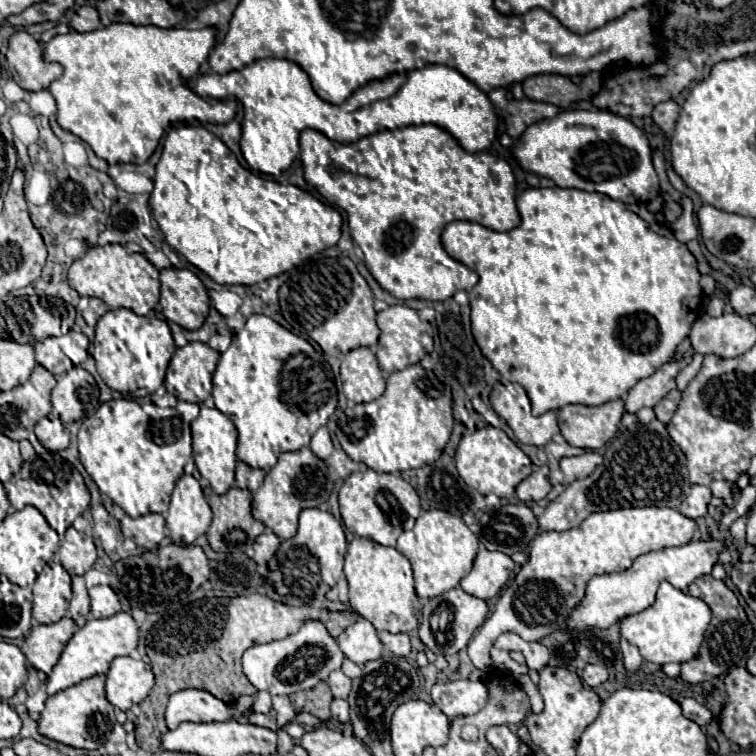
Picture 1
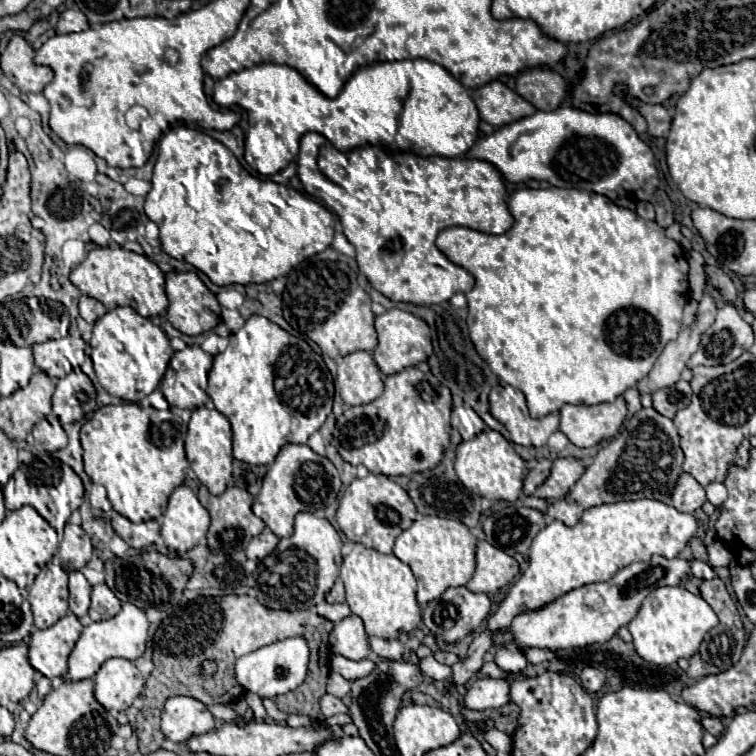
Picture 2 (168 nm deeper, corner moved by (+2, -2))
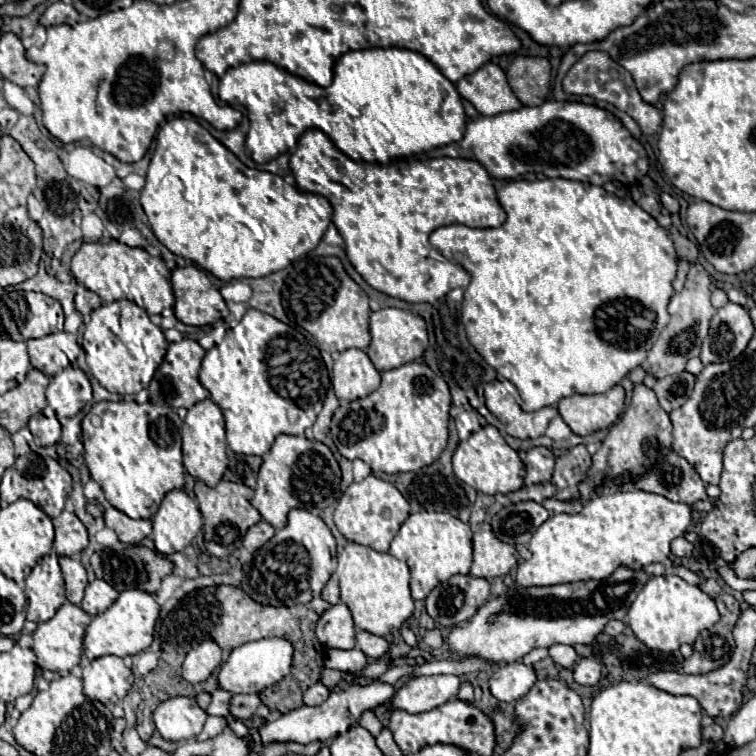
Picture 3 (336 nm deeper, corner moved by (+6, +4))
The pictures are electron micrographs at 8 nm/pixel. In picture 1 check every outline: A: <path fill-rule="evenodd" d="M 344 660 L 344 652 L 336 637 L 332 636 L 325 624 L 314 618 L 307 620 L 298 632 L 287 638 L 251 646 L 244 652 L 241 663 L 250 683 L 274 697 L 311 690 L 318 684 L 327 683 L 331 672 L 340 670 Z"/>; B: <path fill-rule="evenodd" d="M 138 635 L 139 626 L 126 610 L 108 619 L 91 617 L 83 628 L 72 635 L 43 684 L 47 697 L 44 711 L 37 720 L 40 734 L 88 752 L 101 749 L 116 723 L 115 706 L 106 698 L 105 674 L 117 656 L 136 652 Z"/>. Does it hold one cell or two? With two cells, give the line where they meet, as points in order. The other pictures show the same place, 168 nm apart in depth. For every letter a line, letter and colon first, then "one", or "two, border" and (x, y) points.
A: one
B: two, border (104, 674), (96, 673), (90, 675), (47, 696)

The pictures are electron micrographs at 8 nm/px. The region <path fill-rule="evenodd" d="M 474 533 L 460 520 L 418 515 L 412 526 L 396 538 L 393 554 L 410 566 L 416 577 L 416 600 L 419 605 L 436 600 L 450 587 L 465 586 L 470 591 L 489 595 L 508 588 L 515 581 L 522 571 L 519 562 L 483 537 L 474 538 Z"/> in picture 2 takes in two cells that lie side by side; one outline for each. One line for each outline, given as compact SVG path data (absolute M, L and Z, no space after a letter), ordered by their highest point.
M418 515L417 519L412 523L410 528L400 533L396 538L393 547L393 554L401 562L410 566L417 581L416 600L419 605L424 606L425 603L436 600L444 591L450 587L465 586L470 578L474 575L476 568L476 547L478 536L474 538L474 530L471 530L460 520L453 520L451 518L441 518L441 516L433 515Z
M483 537L478 538L476 568L465 588L489 595L506 589L518 577L522 567L519 562L498 547L492 546Z

